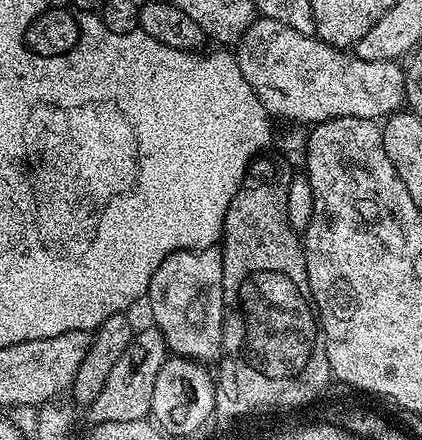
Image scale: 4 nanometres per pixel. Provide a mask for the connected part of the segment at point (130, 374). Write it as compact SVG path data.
M148 326L149 328L142 328L136 331L134 337L131 339L129 348L125 350L123 356L119 357L111 373L109 379L106 381L106 386L101 390L101 395L93 404L95 410L95 420L99 422L111 423L131 423L146 419L150 413L153 398L153 389L157 380L157 374L164 366L169 351L167 349L167 341L163 336L162 331L156 326Z

